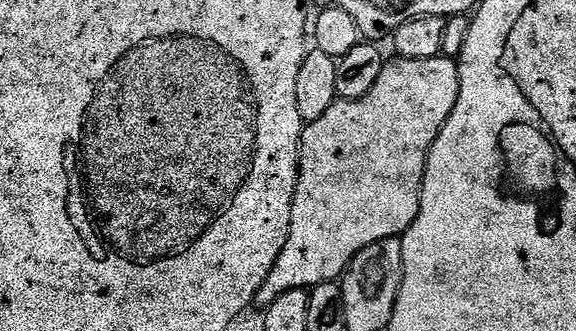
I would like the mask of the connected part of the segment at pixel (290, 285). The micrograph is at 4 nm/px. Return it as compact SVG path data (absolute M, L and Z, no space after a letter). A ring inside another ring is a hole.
M394 57L383 62L376 85L359 99L338 99L324 117L305 124L302 129L302 149L298 160L298 184L292 201L292 225L288 241L272 273L260 285L256 300L265 309L289 291L305 291L341 280L346 266L360 249L376 245L376 241L396 239L416 221L422 200L422 182L428 165L428 153L452 109L460 97L460 73L455 60L404 59Z

